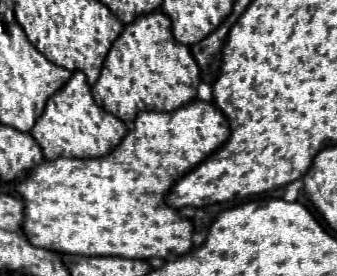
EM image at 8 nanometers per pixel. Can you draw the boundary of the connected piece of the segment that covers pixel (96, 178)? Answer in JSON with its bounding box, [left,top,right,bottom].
[16,100,230,260]

